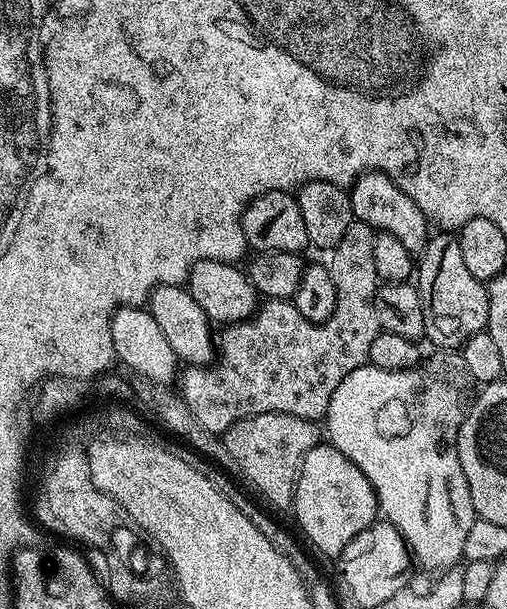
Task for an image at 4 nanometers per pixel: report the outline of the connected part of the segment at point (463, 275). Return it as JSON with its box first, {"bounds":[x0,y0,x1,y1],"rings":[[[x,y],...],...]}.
{"bounds":[417,231,489,350],"rings":[[[447,231],[428,236],[426,247],[417,257],[417,288],[425,311],[426,340],[440,345],[440,350],[458,350],[473,335],[486,330],[489,319],[487,286],[473,279],[465,267],[458,236]]]}

